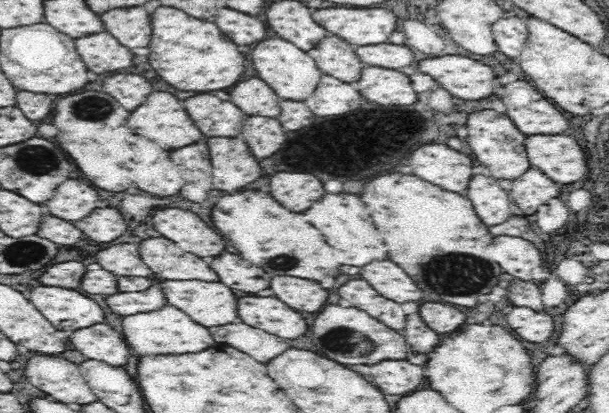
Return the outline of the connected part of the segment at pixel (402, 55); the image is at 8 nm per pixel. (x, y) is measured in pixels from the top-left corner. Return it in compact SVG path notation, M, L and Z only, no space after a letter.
M390 43L356 45L352 49L366 67L386 67L386 69L394 69L394 71L398 71L406 65L412 65L414 53L416 53L414 49L410 49L406 45L390 45Z

